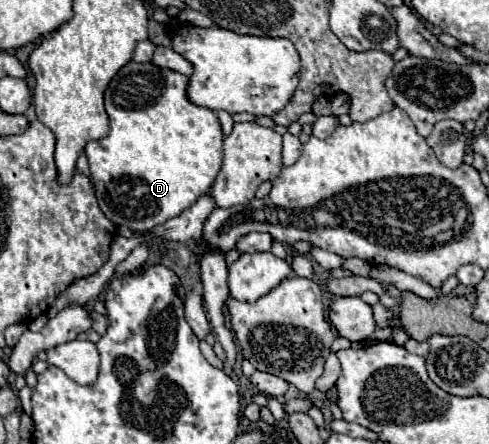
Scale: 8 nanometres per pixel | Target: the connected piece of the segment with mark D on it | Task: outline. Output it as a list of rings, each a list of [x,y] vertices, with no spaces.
[[[128,61],[116,75],[114,79],[110,81],[106,93],[104,93],[104,103],[106,103],[106,113],[110,115],[110,133],[104,137],[104,139],[98,139],[98,141],[90,141],[86,145],[86,157],[88,157],[88,165],[90,165],[90,173],[92,173],[92,183],[96,187],[96,199],[98,199],[98,205],[102,209],[102,213],[118,227],[128,227],[132,231],[150,231],[154,229],[156,225],[162,225],[166,223],[168,219],[172,217],[178,217],[184,209],[188,209],[190,205],[194,205],[198,201],[198,197],[206,195],[222,167],[222,127],[220,127],[220,121],[216,117],[216,113],[212,109],[206,109],[206,107],[198,107],[194,105],[190,99],[188,99],[188,77],[182,75],[182,73],[176,73],[172,69],[164,69],[162,67],[156,67],[154,63],[136,63],[136,61]]]

